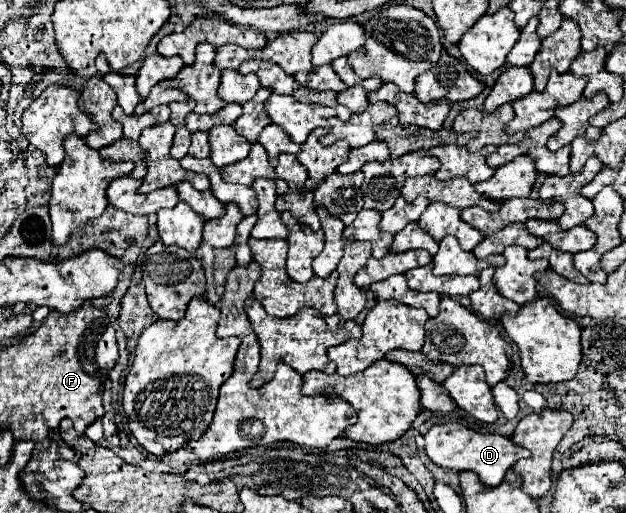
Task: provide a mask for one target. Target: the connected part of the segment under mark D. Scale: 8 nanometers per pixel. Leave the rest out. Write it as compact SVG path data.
M445 423L445 425L433 425L427 435L425 435L425 453L427 457L443 467L443 469L451 469L451 471L473 471L479 475L481 483L485 483L485 487L493 487L497 483L501 483L505 471L521 457L529 457L527 449L517 447L511 439L503 437L503 435L483 435L477 431L467 429L461 423Z

